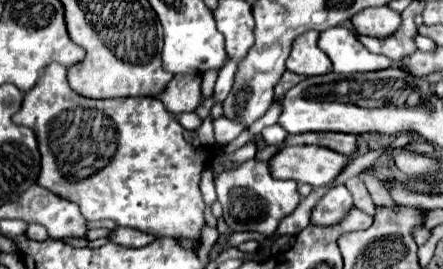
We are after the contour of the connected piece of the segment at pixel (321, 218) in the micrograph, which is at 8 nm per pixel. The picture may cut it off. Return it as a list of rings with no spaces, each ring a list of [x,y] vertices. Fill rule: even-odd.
[[[336,186],[328,190],[328,194],[312,208],[310,220],[314,224],[332,226],[344,218],[350,206],[352,206],[352,194],[346,190],[346,186]]]

